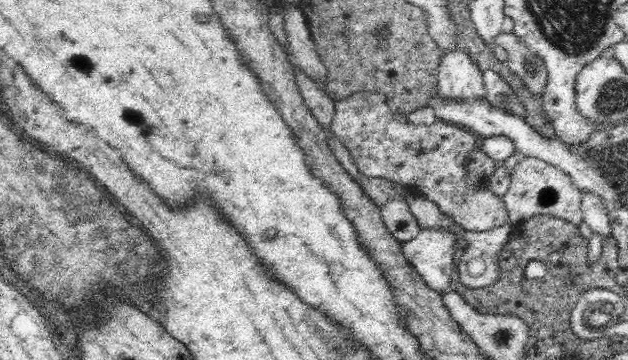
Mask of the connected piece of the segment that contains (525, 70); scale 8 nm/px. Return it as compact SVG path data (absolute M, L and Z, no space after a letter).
M513 33L499 34L494 38L494 42L508 52L509 68L522 80L526 89L531 94L542 96L548 76L545 61L531 51L523 39Z

